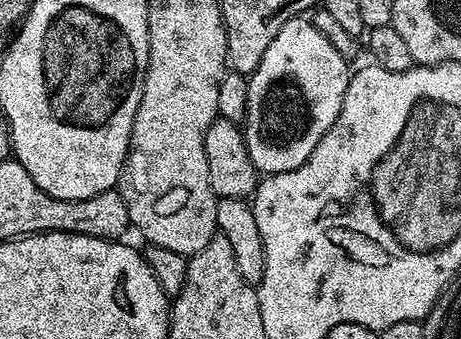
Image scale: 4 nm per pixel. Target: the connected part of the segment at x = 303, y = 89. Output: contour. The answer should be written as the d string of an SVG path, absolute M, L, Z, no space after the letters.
M309 18L290 19L280 25L280 33L276 33L276 37L272 37L272 45L264 49L260 65L256 65L254 72L248 76L244 134L248 157L258 172L263 176L288 173L308 161L312 149L340 113L340 105L352 74L349 65L348 59L336 51L335 46L314 27Z

